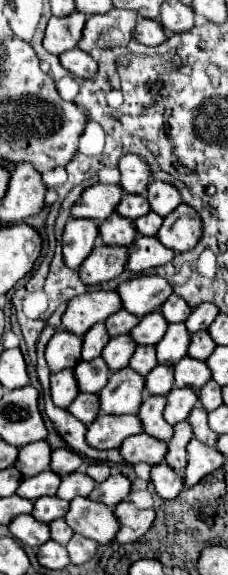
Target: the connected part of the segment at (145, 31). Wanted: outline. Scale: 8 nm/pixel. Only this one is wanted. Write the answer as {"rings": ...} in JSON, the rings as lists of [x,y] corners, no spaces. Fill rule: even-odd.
{"rings":[[[140,19],[134,31],[134,39],[138,39],[144,45],[162,45],[168,39],[168,35],[166,35],[164,25],[160,25],[158,21]]]}

